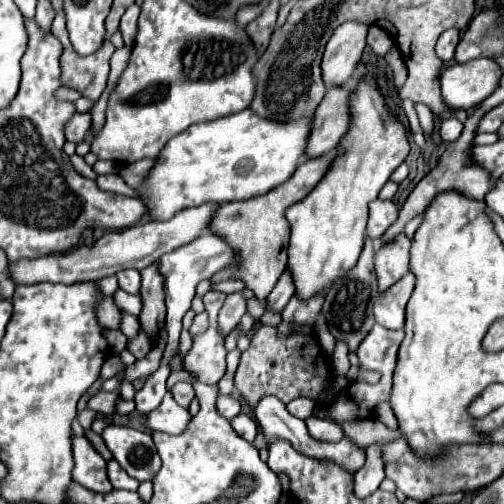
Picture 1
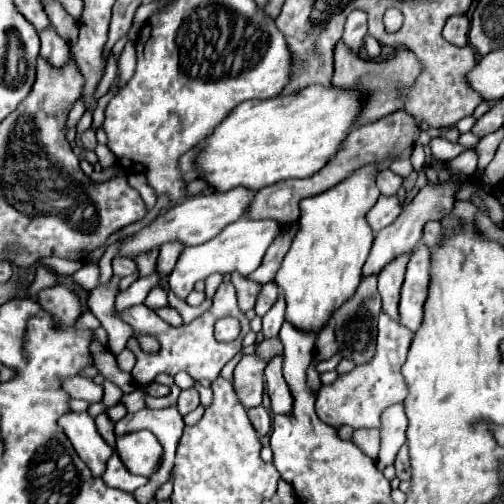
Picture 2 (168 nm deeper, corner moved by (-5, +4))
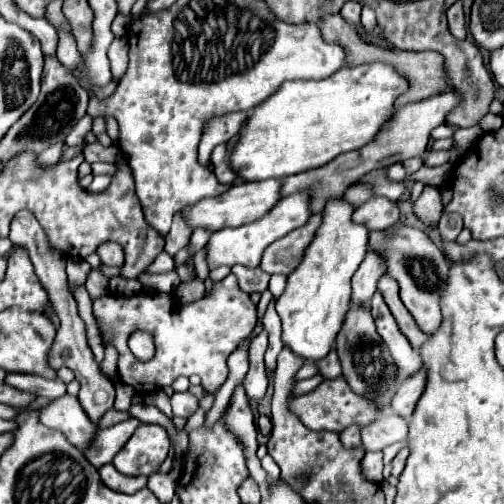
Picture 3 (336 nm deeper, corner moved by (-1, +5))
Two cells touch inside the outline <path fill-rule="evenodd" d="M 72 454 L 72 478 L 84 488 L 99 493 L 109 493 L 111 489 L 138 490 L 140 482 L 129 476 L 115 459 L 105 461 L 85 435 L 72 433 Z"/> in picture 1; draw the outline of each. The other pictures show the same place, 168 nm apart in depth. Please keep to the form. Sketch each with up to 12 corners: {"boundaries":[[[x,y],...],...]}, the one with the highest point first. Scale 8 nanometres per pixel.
{"boundaries":[[[72,433],[72,478],[99,493],[113,489],[107,461]],[[111,459],[106,464],[109,483],[115,490],[136,492],[140,482]]]}

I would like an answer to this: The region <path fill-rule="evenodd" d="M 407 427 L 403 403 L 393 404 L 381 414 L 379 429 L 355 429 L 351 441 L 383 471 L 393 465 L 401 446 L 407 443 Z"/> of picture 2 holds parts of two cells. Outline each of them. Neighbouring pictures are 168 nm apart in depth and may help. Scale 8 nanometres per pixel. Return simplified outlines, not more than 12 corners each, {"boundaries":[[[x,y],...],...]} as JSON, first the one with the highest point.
{"boundaries":[[[403,403],[383,411],[379,427],[378,470],[393,465],[407,443]],[[355,429],[351,441],[377,460],[379,429]]]}

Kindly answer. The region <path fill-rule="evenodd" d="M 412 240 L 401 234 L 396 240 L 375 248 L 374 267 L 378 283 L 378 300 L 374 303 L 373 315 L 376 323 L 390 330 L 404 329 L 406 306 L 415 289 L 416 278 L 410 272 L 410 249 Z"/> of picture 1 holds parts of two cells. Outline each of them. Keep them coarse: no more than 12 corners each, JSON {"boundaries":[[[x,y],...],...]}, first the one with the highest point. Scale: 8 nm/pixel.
{"boundaries":[[[412,240],[375,248],[378,295],[410,271]],[[403,278],[378,295],[373,315],[390,330],[404,329],[416,278]]]}

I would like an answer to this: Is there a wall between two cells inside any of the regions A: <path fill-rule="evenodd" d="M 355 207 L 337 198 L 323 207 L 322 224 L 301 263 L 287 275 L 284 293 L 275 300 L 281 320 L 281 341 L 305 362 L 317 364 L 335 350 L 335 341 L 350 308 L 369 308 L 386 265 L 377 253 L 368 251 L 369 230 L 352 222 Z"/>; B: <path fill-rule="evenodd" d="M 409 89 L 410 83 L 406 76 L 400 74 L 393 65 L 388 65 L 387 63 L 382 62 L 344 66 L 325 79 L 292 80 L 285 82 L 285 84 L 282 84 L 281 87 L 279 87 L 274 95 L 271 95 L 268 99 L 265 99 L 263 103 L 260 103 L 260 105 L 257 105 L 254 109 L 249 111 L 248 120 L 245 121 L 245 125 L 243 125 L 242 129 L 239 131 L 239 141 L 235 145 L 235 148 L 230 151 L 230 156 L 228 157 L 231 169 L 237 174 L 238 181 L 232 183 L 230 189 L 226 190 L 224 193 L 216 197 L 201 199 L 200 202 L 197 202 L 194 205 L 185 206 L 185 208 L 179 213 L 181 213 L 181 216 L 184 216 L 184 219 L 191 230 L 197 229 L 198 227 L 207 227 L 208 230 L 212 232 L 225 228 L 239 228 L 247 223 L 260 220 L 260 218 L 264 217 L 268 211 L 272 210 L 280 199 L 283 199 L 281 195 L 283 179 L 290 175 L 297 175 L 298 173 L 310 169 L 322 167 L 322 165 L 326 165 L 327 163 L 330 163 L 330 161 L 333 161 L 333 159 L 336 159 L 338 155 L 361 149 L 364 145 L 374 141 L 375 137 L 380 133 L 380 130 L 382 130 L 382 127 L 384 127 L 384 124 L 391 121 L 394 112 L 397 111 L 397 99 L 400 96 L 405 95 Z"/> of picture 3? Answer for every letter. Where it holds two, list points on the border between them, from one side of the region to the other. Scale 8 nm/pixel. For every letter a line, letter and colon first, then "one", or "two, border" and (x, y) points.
A: two, border (368, 251), (350, 279), (351, 307)
B: two, border (282, 180), (279, 178), (266, 178), (238, 181)

